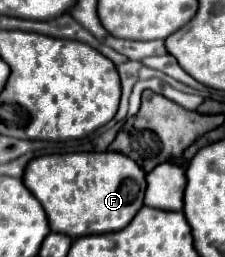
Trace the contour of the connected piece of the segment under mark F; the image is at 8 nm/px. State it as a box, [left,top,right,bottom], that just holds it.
[22,151,146,238]

